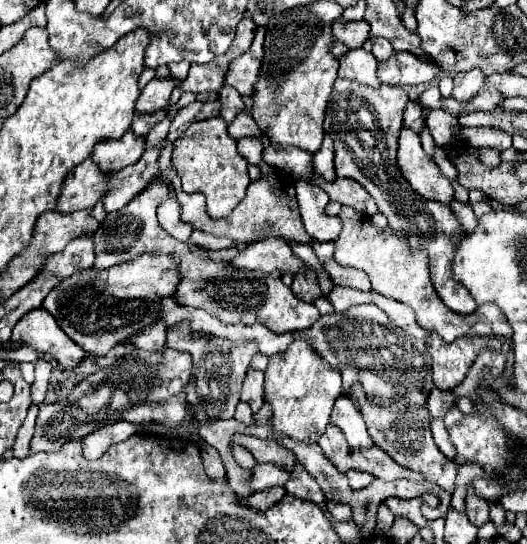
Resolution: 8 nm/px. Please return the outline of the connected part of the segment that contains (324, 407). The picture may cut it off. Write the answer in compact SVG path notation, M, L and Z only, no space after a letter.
M294 338L292 344L280 352L270 356L268 368L266 368L266 382L264 382L264 398L270 400L272 404L272 426L278 434L282 436L292 436L296 440L310 440L316 442L318 436L322 436L324 428L330 424L330 412L334 406L336 396L340 396L342 392L342 376L336 368L332 368L322 356L318 356L318 352L314 352L310 340L306 338Z

